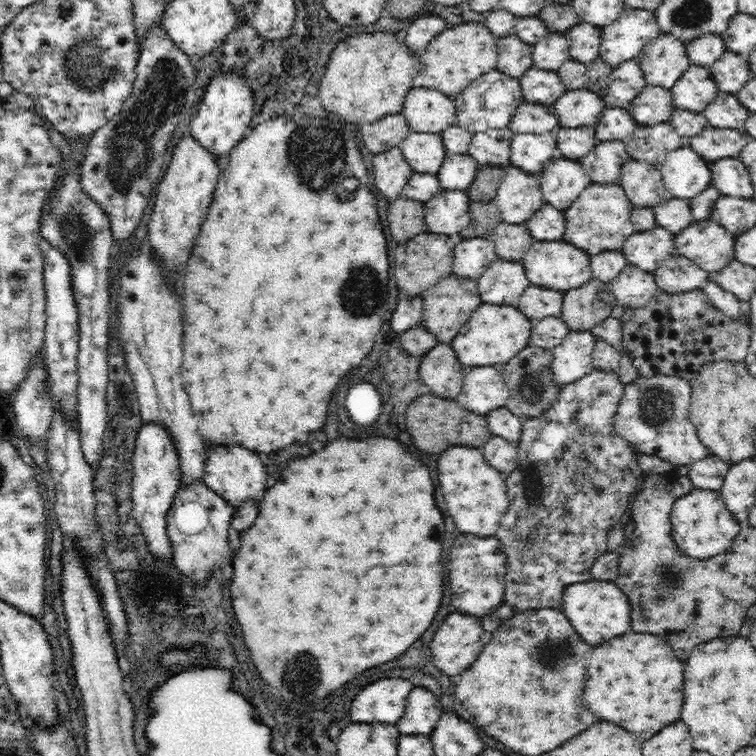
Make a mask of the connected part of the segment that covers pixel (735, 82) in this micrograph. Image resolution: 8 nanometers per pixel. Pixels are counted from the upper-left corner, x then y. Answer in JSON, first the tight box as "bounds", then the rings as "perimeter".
{"bounds":[710,51,751,95],"perimeter":[[[727,51],[710,67],[712,78],[716,81],[718,92],[736,95],[751,77],[749,56]]]}

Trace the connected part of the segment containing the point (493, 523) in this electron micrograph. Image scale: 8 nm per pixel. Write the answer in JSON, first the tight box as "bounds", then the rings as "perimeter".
{"bounds":[438,446,508,536],"perimeter":[[[454,446],[448,448],[438,460],[438,476],[442,484],[442,494],[446,506],[460,532],[470,532],[478,536],[494,536],[502,516],[508,510],[506,482],[500,472],[496,472],[486,460],[481,448]]]}

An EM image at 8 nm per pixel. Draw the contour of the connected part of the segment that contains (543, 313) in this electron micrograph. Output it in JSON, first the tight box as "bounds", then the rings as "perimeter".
{"bounds":[520,285,564,320],"perimeter":[[[528,285],[520,296],[520,310],[526,314],[530,320],[534,318],[546,318],[546,316],[561,316],[564,292],[552,290],[552,288],[538,288]]]}

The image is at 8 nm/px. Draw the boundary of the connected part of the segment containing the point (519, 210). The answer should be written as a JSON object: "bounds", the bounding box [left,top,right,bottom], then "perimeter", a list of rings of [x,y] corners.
{"bounds":[495,166,544,223],"perimeter":[[[510,166],[497,188],[495,203],[505,223],[530,220],[544,204],[538,175]]]}

